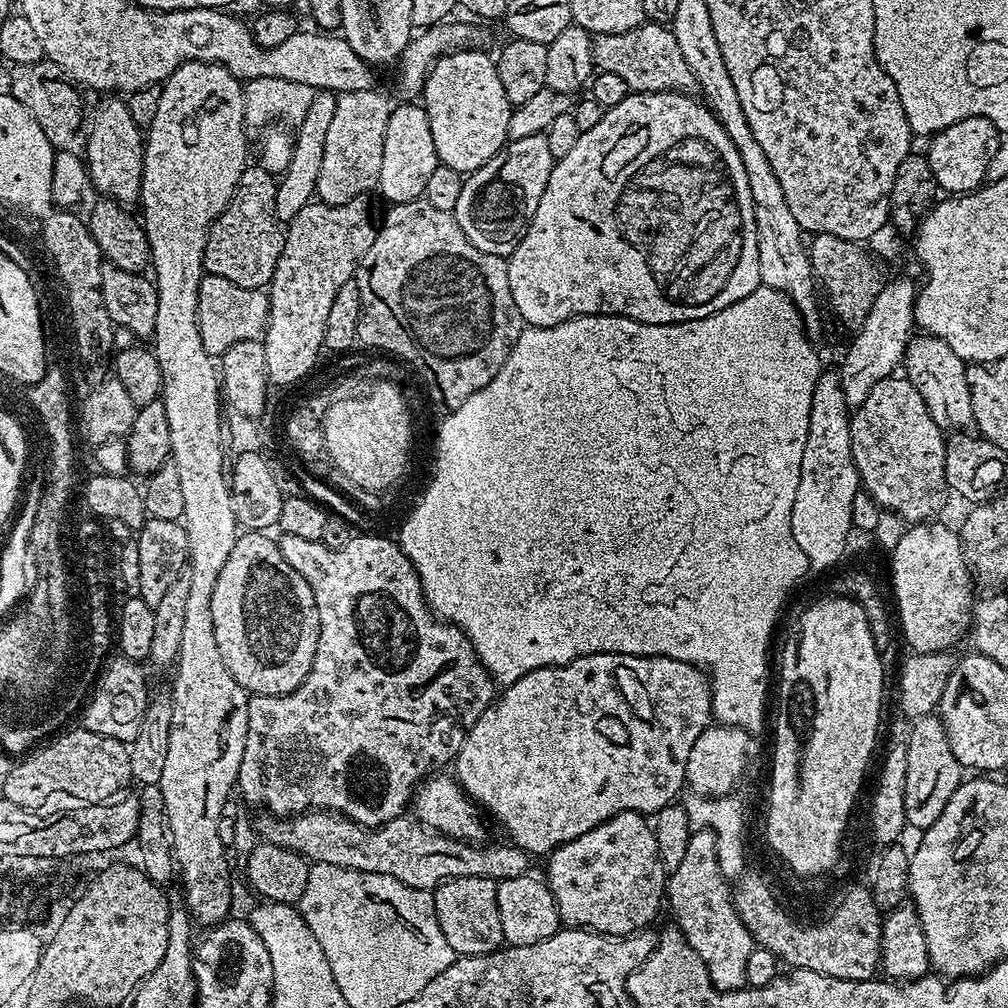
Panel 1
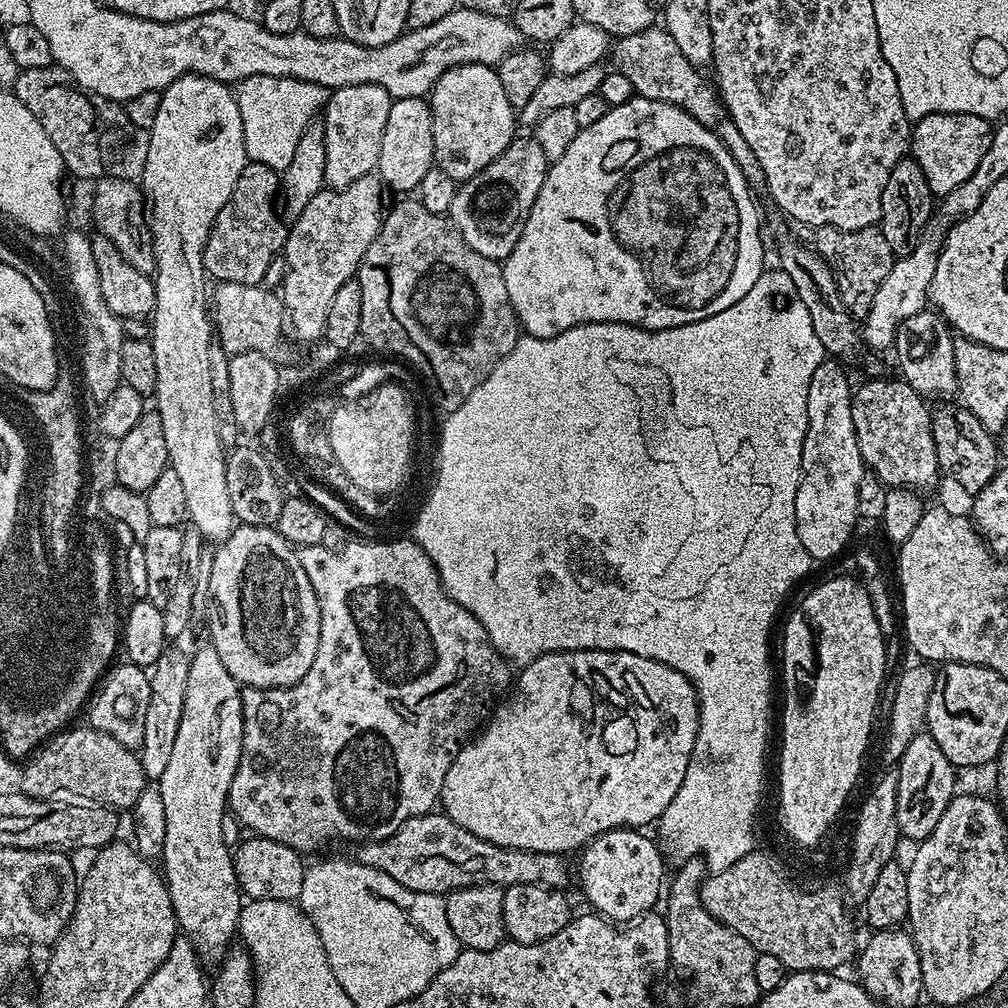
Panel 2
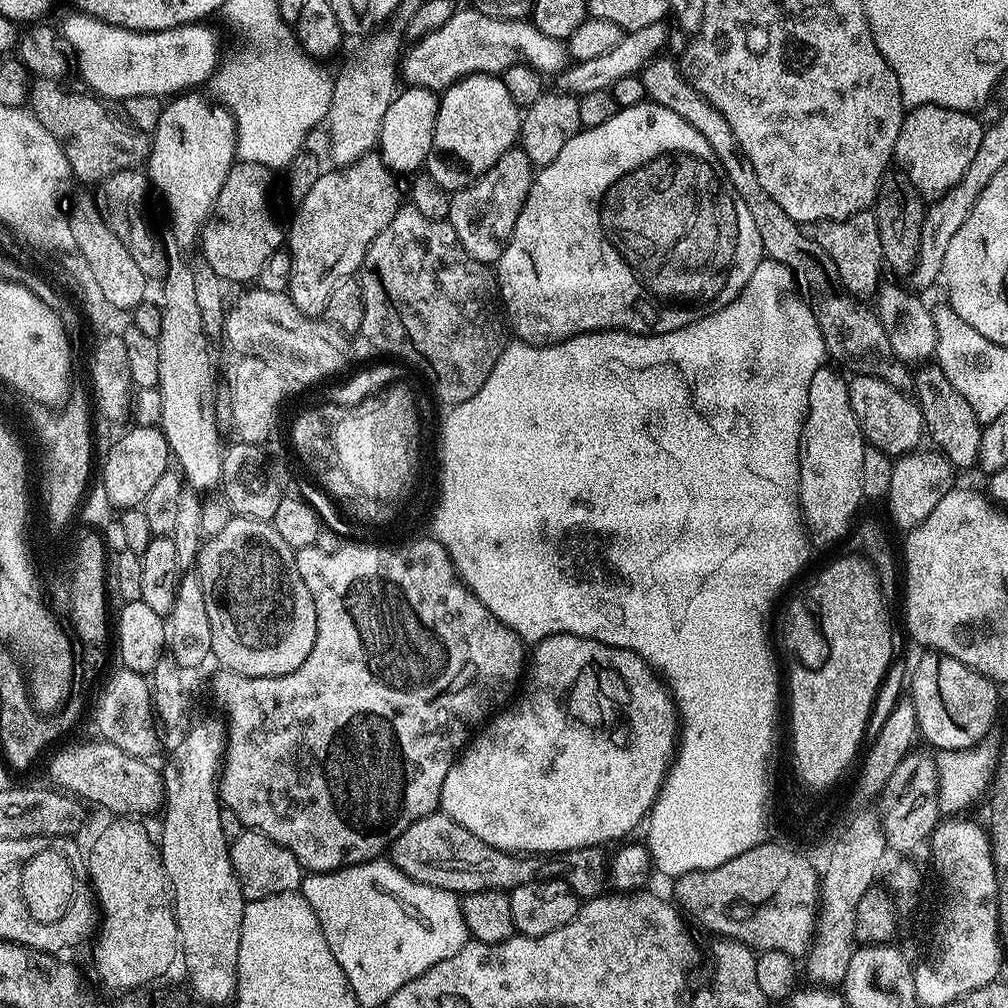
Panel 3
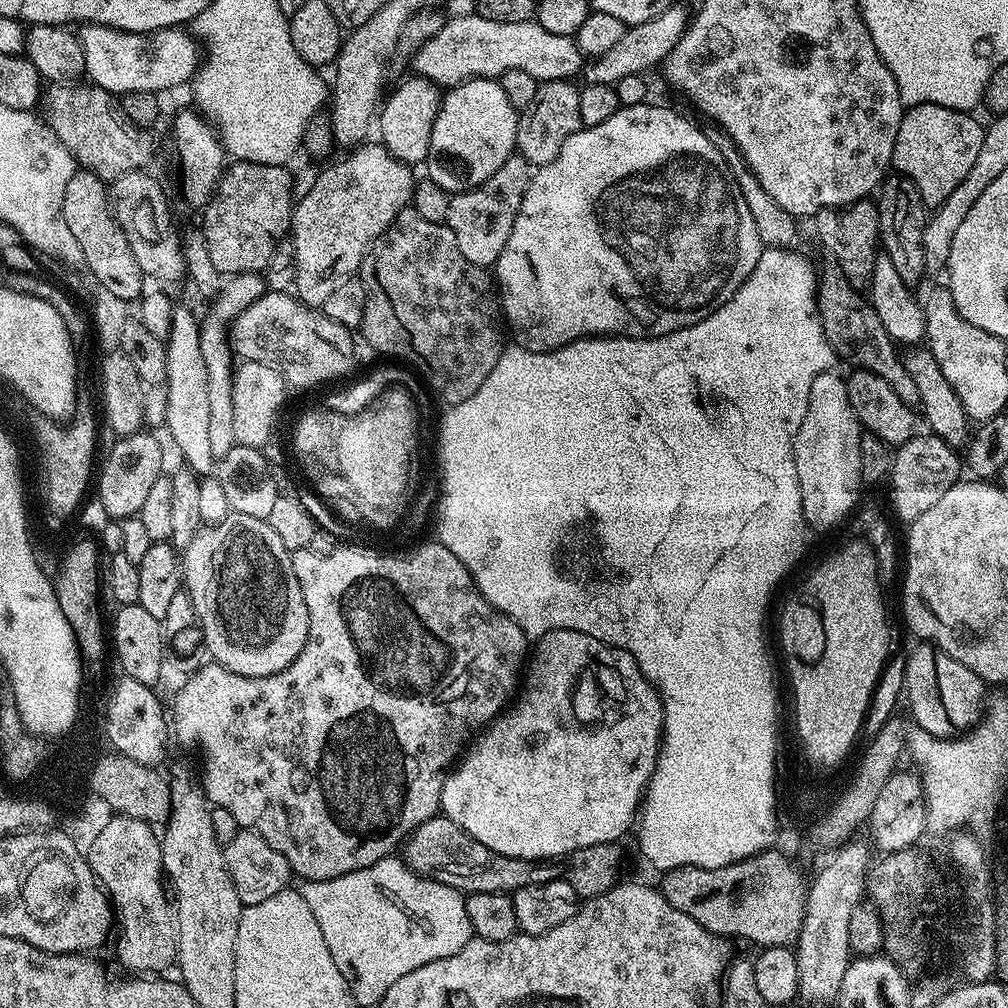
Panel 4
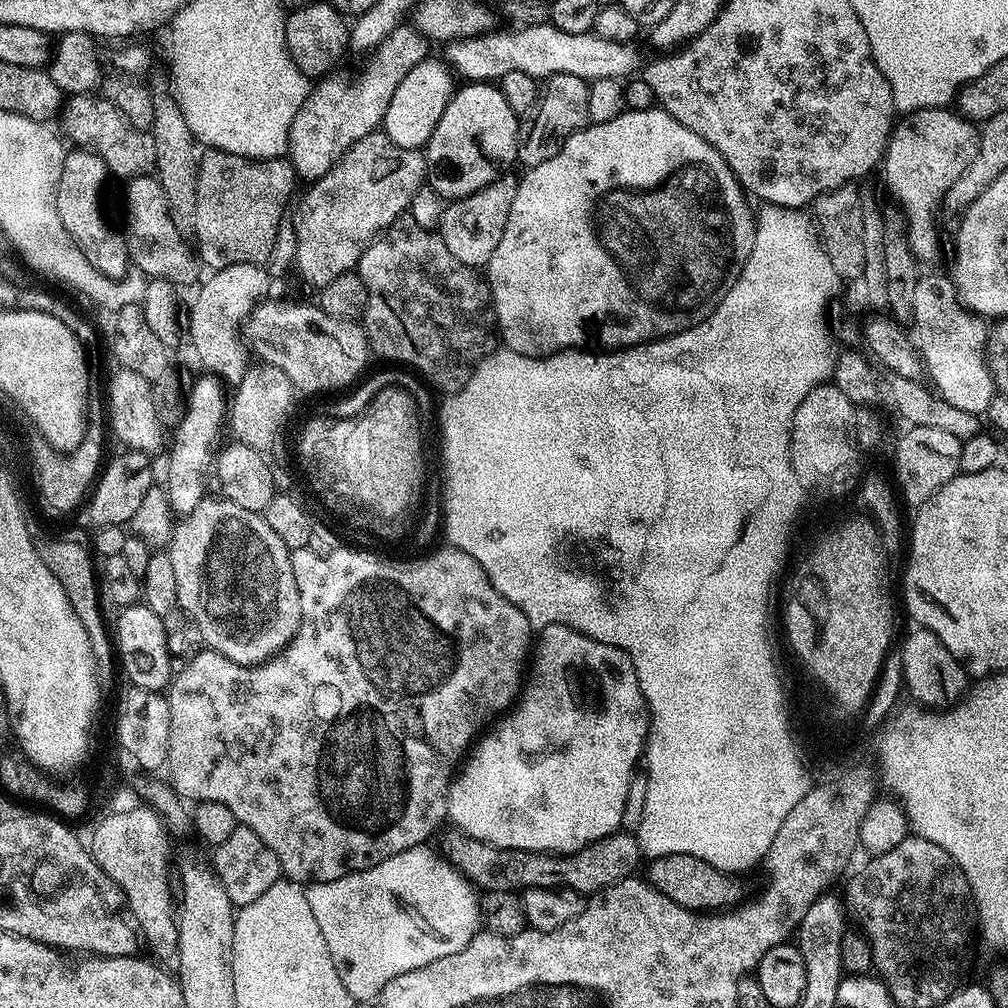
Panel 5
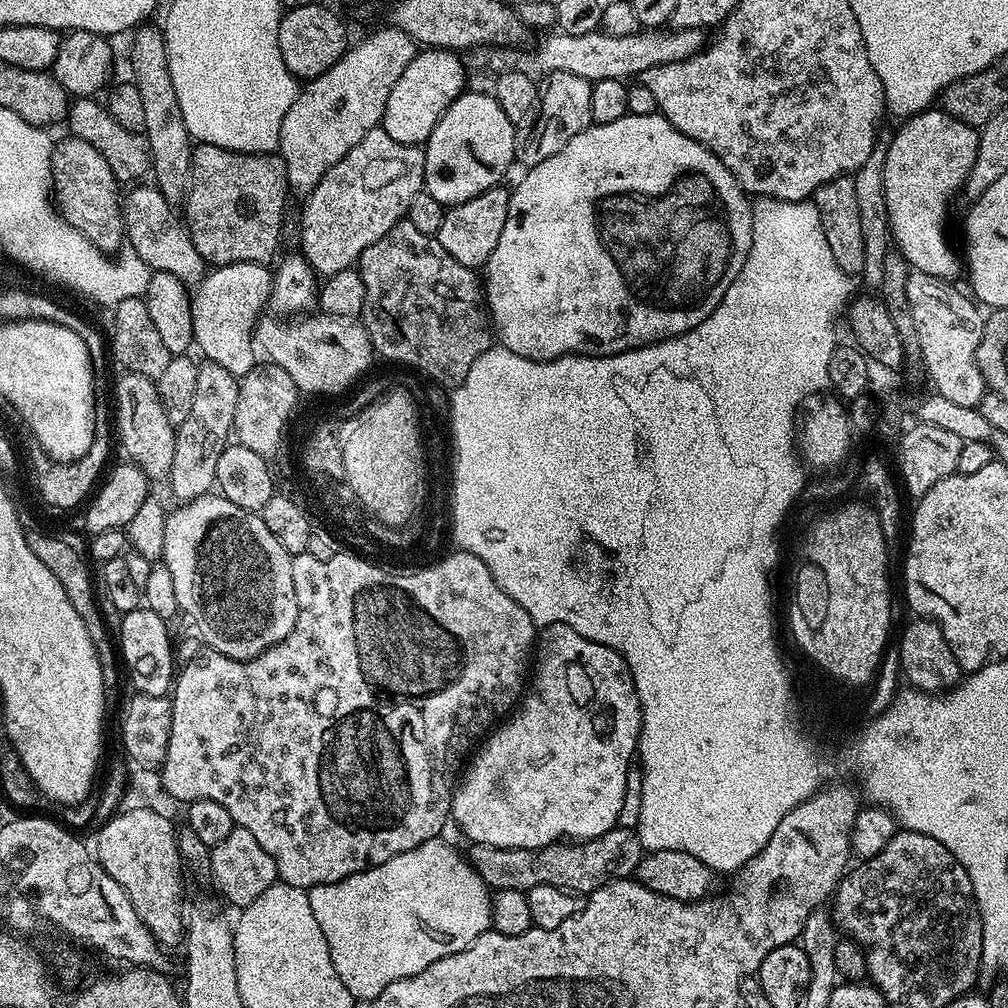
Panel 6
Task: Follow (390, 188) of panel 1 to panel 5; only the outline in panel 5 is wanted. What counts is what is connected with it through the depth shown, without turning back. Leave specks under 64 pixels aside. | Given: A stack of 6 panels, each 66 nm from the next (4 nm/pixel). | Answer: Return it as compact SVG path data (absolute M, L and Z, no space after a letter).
M429 58L418 62L406 78L398 85L398 90L394 90L394 98L390 98L390 106L384 115L382 130L394 142L403 148L423 149L428 140L434 134L438 126L438 118L446 110L446 106L452 100L454 91L453 73L445 63Z

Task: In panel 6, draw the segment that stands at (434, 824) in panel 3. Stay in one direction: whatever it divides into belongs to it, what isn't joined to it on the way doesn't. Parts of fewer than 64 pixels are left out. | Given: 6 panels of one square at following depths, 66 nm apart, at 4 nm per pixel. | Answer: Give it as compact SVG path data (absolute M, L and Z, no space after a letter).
M617 826L592 840L557 842L544 848L495 848L489 844L472 844L470 863L489 889L517 888L527 892L539 884L570 888L577 894L593 892L612 880L631 877L646 849L631 827Z

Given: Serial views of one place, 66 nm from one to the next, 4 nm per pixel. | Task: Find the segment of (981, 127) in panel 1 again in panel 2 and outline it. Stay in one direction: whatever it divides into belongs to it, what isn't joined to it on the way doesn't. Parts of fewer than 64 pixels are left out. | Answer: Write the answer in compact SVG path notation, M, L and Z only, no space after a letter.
M961 112L930 114L915 121L910 132L910 156L918 162L929 190L933 194L943 194L962 186L962 182L966 182L966 178L978 170L978 162L982 162L982 154L986 154L990 146L993 131L989 121Z

